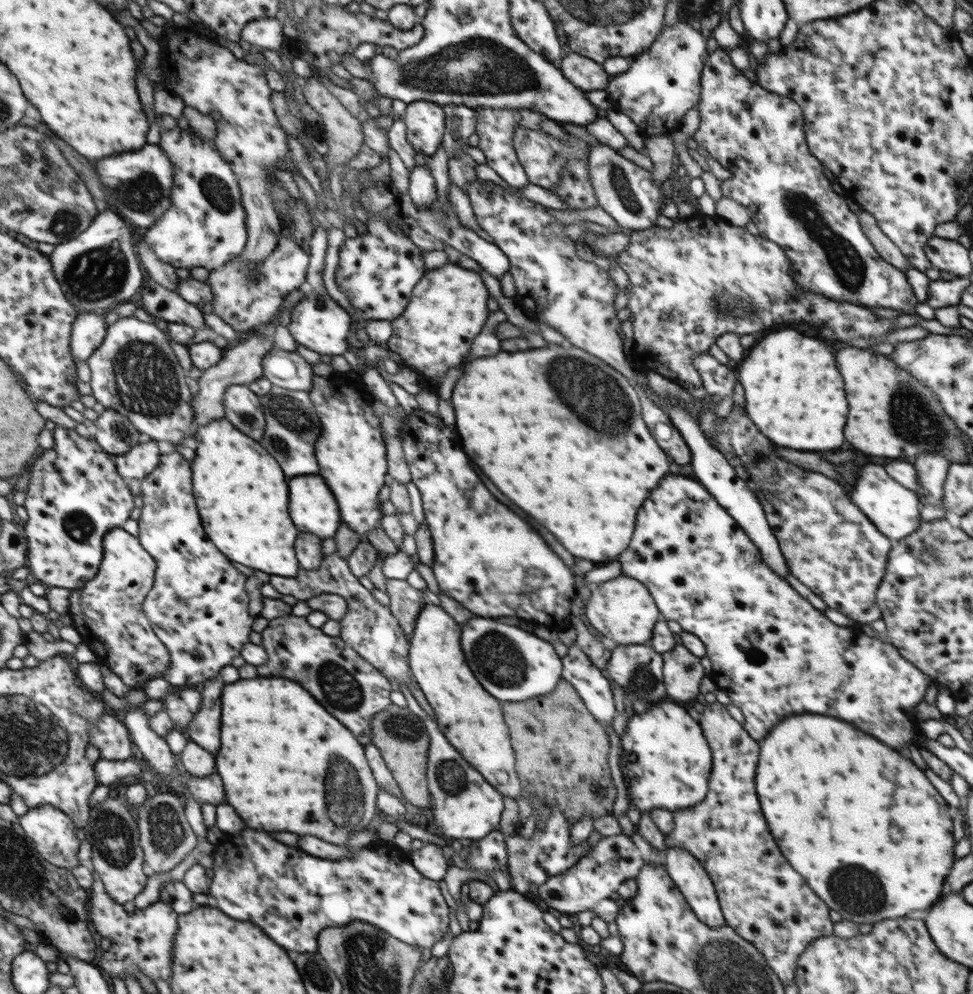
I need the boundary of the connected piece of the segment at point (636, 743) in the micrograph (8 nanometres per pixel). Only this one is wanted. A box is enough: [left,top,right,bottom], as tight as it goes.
[620,699,713,813]

